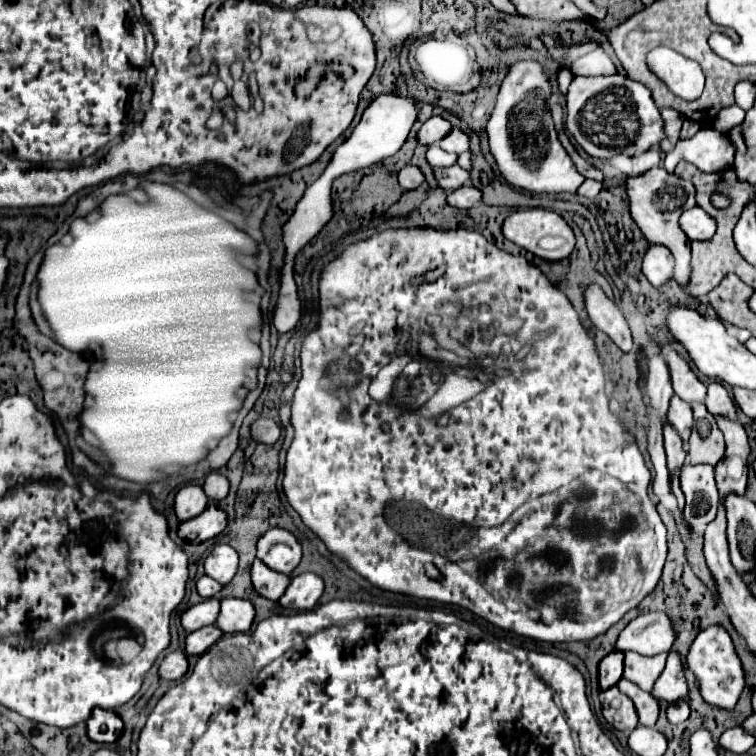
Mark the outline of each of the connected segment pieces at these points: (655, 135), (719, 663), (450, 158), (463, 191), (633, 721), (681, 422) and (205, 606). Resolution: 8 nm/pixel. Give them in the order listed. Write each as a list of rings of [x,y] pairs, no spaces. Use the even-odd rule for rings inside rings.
[[[621,73],[607,77],[573,77],[567,91],[567,131],[593,157],[609,159],[619,153],[637,155],[657,147],[665,137],[663,117],[651,89]],[[591,99],[591,109],[583,109]],[[621,113],[621,117],[617,115]]]
[[[711,625],[703,629],[697,639],[693,641],[693,647],[687,653],[687,665],[695,673],[699,689],[703,699],[709,705],[717,705],[723,709],[733,709],[743,693],[745,687],[745,671],[741,665],[741,659],[735,653],[735,645],[721,625]]]
[[[435,143],[435,145],[431,145],[429,151],[427,151],[427,161],[429,161],[433,167],[451,167],[451,165],[457,163],[457,155],[443,151],[443,149]]]
[[[465,185],[465,187],[457,189],[455,193],[451,193],[451,195],[447,197],[447,201],[449,201],[449,205],[451,205],[451,207],[469,209],[469,207],[473,207],[473,205],[477,205],[477,203],[481,201],[481,195],[483,195],[483,193],[481,193],[477,187]]]
[[[609,687],[599,695],[603,705],[603,717],[619,731],[631,731],[637,727],[637,711],[633,701],[619,691],[619,687]]]
[[[673,395],[667,415],[669,415],[669,423],[673,423],[673,427],[677,427],[677,433],[687,443],[689,435],[691,435],[691,429],[693,429],[693,411],[691,411],[691,405],[685,403],[683,399],[679,399],[677,395]]]
[[[205,599],[199,605],[189,607],[183,615],[181,615],[181,623],[185,627],[187,633],[197,631],[205,625],[215,625],[217,617],[219,617],[219,599]]]

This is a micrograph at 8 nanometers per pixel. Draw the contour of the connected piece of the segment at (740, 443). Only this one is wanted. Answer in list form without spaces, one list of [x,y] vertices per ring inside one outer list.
[[[715,415],[715,421],[721,433],[725,435],[725,443],[727,443],[725,459],[715,467],[715,481],[719,495],[721,499],[729,491],[737,491],[743,495],[747,487],[747,469],[749,469],[749,453],[751,453],[745,425],[739,419],[731,421],[723,415]]]

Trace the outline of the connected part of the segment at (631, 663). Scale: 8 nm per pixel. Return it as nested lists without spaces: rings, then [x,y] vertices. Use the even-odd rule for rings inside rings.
[[[627,651],[623,677],[637,683],[643,691],[653,691],[657,677],[665,669],[665,661],[667,661],[667,653],[645,657],[645,655],[637,655],[635,651]]]

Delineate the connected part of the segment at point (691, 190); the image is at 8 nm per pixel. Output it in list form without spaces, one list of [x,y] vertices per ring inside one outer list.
[[[655,167],[639,177],[627,179],[627,195],[631,201],[631,217],[643,231],[643,235],[657,245],[665,245],[675,257],[675,281],[685,289],[691,279],[691,247],[687,235],[679,227],[679,217],[685,209],[695,207],[695,185],[691,181],[681,181],[675,175],[669,175],[663,167]]]

